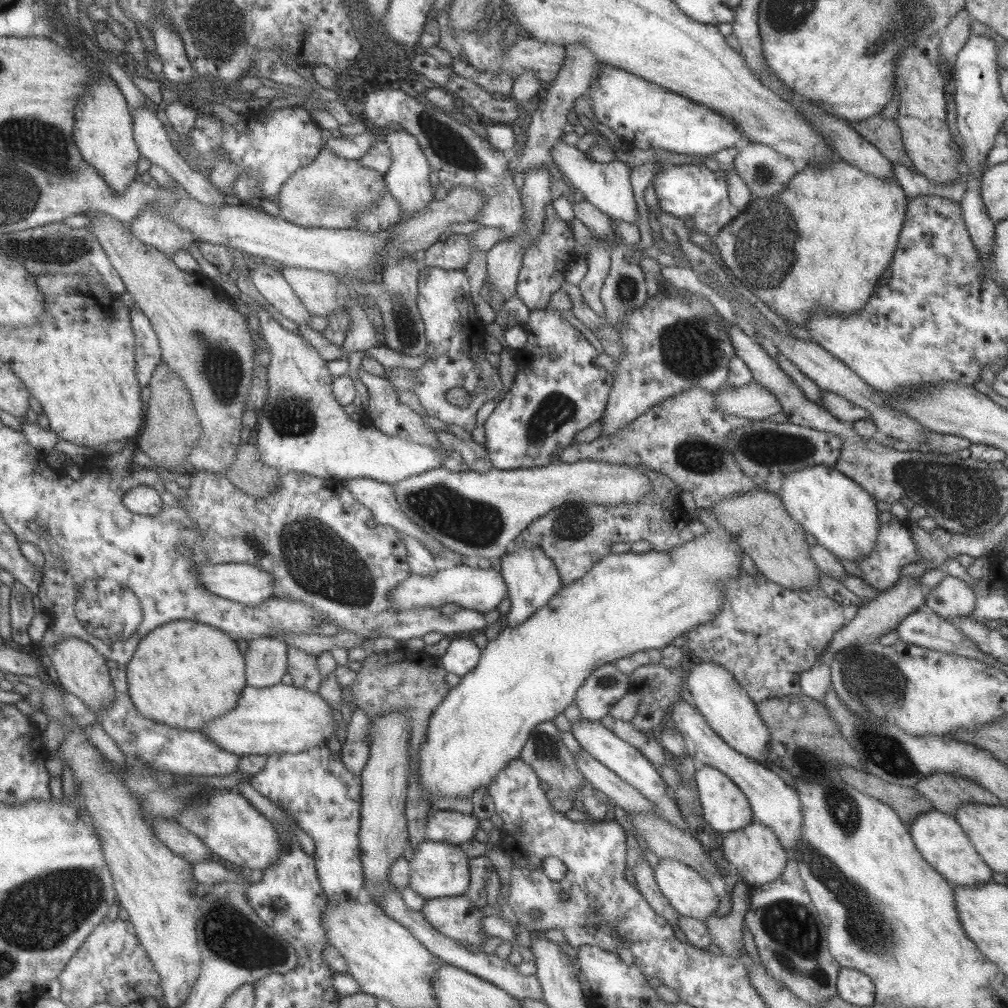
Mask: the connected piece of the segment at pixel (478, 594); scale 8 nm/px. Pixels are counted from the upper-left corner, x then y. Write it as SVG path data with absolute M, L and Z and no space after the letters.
M465 564L447 569L437 569L436 573L425 576L409 573L404 581L398 582L391 590L388 590L390 606L397 610L413 610L426 608L426 606L429 609L438 609L444 604L453 603L455 606L481 613L497 608L497 604L504 596L506 596L506 584L500 573L491 568L485 570Z

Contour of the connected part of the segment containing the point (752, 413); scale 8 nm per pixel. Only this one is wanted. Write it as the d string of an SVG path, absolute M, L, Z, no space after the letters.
M754 380L714 395L717 410L746 419L767 420L768 416L782 412L776 397Z

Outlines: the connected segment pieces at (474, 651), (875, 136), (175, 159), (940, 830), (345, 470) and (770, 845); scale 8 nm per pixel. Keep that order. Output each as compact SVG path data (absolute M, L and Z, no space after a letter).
M458 635L451 639L439 660L445 672L462 677L477 666L479 657L480 649L473 643L471 637Z
M878 113L859 122L850 121L849 126L892 164L898 162L907 170L917 173L902 145L900 132L894 129L893 118L883 118Z
M150 108L135 109L131 111L132 116L132 135L134 144L137 145L140 156L144 156L151 164L157 164L167 172L167 174L179 185L191 198L199 204L205 206L218 206L228 201L222 192L219 192L201 170L193 171L171 147L167 132L163 124L155 117L155 112Z
M933 809L917 815L915 821L909 824L908 831L917 852L952 887L977 887L977 885L992 882L992 870L976 853L968 836L961 830L959 823L953 817Z
M257 302L252 304L257 306L255 313L259 319L262 340L268 345L270 354L267 371L268 391L263 409L256 417L259 424L256 447L261 462L276 468L281 475L287 471L297 471L328 480L370 478L391 486L404 478L443 466L448 455L447 451L438 454L430 446L409 442L398 436L387 436L377 428L361 426L358 421L349 419L333 397L330 386L334 377L327 370L326 362L317 351L300 335L289 333L275 322L274 318L267 314L268 306Z
M751 822L747 826L724 835L722 851L729 865L735 866L737 875L749 886L765 885L781 877L789 854L777 840L775 833L762 824Z

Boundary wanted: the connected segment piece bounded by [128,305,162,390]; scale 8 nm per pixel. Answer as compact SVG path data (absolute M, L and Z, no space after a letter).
M136 305L128 308L131 331L134 335L134 359L136 377L141 388L150 381L152 372L157 364L162 361L157 336L152 330L151 324L145 314Z

